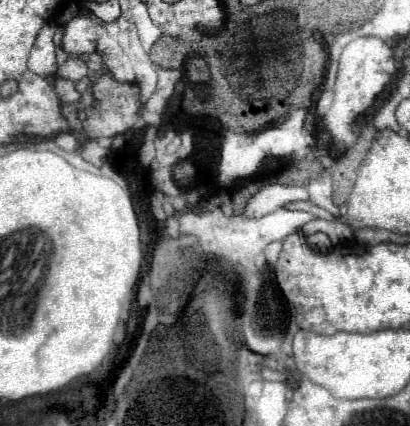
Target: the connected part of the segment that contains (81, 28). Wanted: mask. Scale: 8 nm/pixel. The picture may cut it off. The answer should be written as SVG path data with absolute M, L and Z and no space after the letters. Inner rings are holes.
M77 16L69 24L65 24L63 36L63 50L69 54L91 54L95 52L95 38L93 38L93 18L91 16Z

